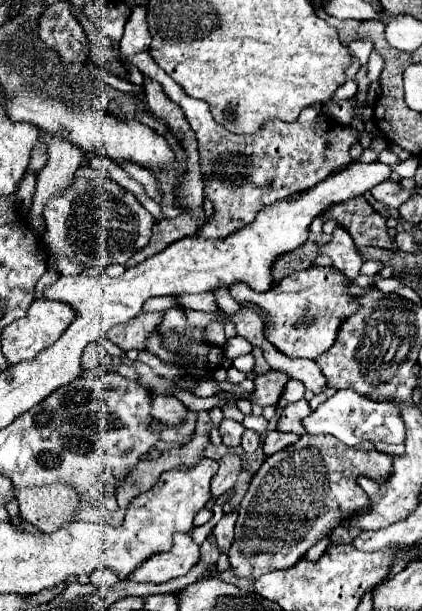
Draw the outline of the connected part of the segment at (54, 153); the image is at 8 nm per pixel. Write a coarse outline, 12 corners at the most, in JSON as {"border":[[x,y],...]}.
{"border":[[45,134],[47,164],[37,174],[29,216],[33,232],[43,226],[41,210],[71,184],[85,160],[83,150]]}

